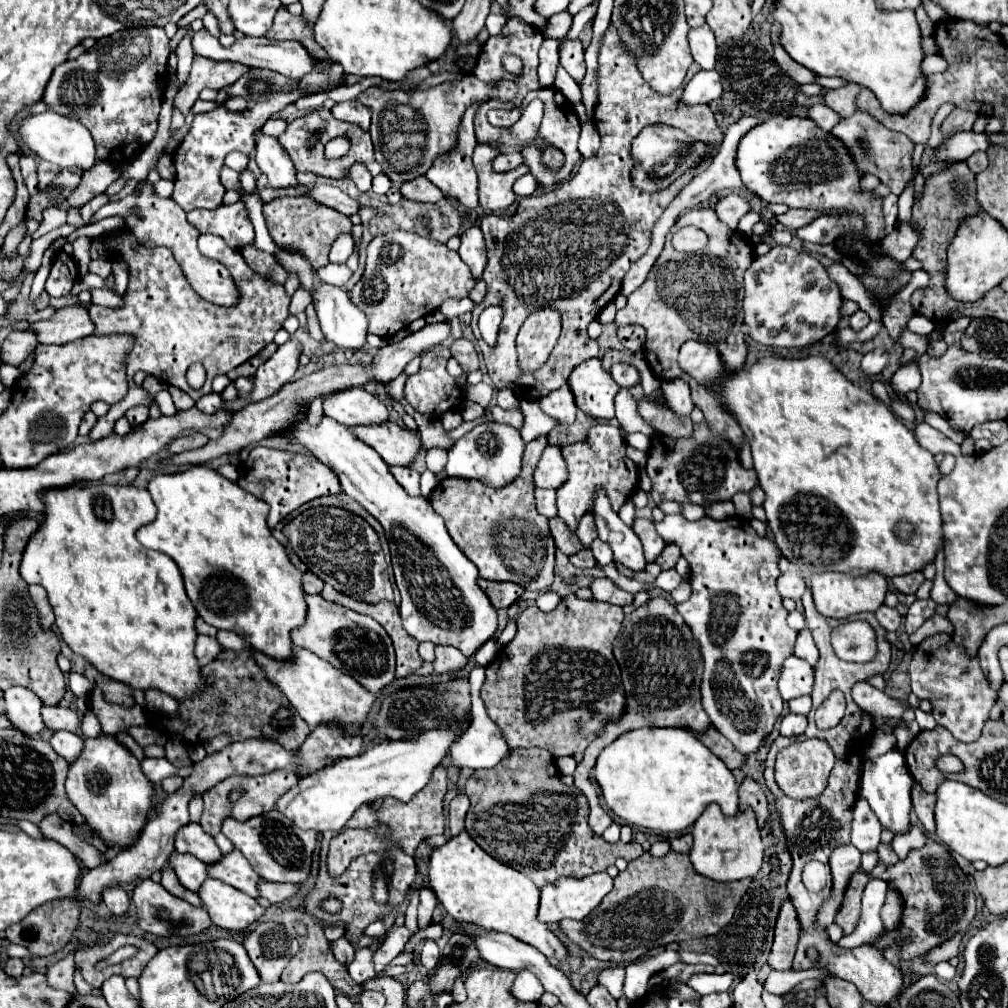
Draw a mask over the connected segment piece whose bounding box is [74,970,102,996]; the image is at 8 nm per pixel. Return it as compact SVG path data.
M76 970L76 974L74 974L74 982L76 982L76 992L78 992L80 996L102 996L102 990L100 990L100 988L92 988L90 984L86 984L86 982L82 980L82 976L78 974L78 970Z

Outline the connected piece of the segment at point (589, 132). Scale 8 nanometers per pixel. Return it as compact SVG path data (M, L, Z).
M592 122L582 124L582 134L580 134L580 142L578 142L578 150L582 154L582 158L592 158L598 148L600 148L600 138L596 134L598 130L594 128Z

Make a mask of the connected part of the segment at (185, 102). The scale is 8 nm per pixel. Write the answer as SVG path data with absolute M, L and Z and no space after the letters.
M194 56L190 76L188 76L184 88L180 90L180 94L174 98L174 104L178 104L184 110L184 116L186 116L190 106L198 100L200 90L204 90L204 88L220 90L224 86L230 86L246 70L248 70L248 66L242 66L242 64L236 64L236 62L216 62L216 60L210 60L210 58Z

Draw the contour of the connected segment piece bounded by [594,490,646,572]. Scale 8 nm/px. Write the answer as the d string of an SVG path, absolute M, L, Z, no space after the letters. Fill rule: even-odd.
M604 490L596 492L594 498L594 518L600 540L608 542L614 552L614 562L624 564L626 568L640 572L646 568L646 560L642 554L640 538L634 534L632 528L628 528L616 512L610 510L610 502L604 494Z

